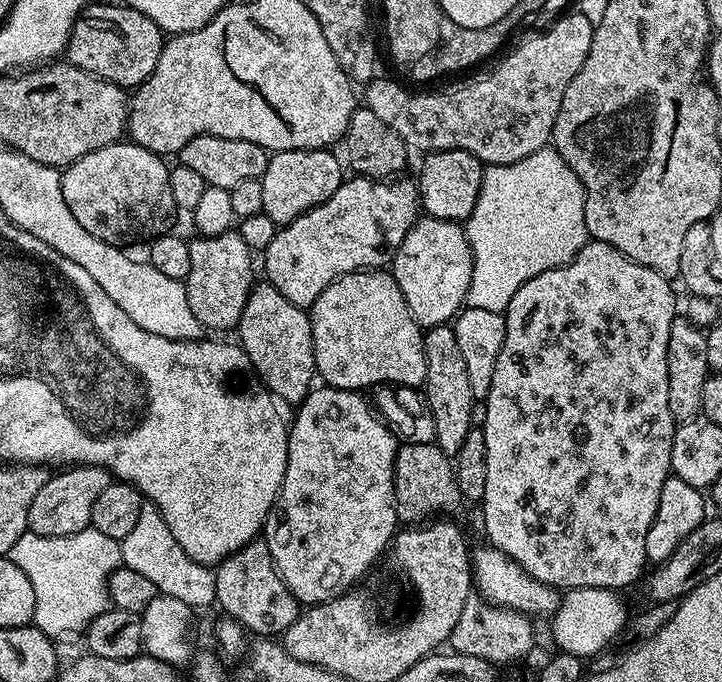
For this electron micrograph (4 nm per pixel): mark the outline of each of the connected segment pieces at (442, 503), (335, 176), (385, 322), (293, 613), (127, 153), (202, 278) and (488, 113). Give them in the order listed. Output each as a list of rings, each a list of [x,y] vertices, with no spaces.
[[[435,442],[401,443],[397,447],[394,462],[394,494],[396,495],[396,519],[408,526],[415,525],[417,522],[427,522],[441,514],[452,514],[452,511],[462,504],[453,461]]]
[[[303,148],[271,153],[264,175],[260,177],[263,212],[277,226],[283,226],[292,224],[314,206],[326,202],[326,198],[330,198],[330,194],[334,194],[334,190],[338,190],[338,186],[346,179],[345,165],[341,157],[337,156],[328,148]]]
[[[361,270],[330,282],[312,303],[310,315],[316,375],[327,387],[365,390],[381,384],[423,385],[424,332],[414,322],[391,271]]]
[[[263,538],[251,540],[215,565],[216,604],[224,614],[260,638],[279,637],[300,617],[302,605],[280,577],[270,546]]]
[[[117,142],[110,146],[102,146],[102,150],[94,150],[63,169],[62,198],[66,198],[66,206],[70,206],[70,214],[78,218],[78,222],[94,238],[102,238],[102,242],[119,245],[127,236],[148,236],[155,238],[169,231],[168,223],[172,220],[172,212],[177,211],[174,194],[170,194],[169,165],[164,164],[165,157],[150,148],[143,148],[131,142]]]
[[[229,230],[220,233],[217,236],[197,235],[188,240],[190,246],[190,274],[184,279],[186,286],[186,298],[190,301],[190,311],[193,312],[194,318],[206,330],[217,328],[218,331],[224,332],[227,328],[235,329],[242,318],[242,310],[248,301],[248,295],[252,292],[254,277],[252,277],[252,259],[254,253],[251,248],[242,242],[239,231]]]
[[[572,10],[549,32],[528,36],[517,48],[509,47],[489,72],[461,88],[449,92],[407,92],[396,80],[377,78],[368,81],[362,100],[405,140],[409,149],[466,150],[486,166],[513,164],[549,147],[562,94],[566,94],[570,78],[582,70],[582,62],[590,54],[593,27],[590,18]]]

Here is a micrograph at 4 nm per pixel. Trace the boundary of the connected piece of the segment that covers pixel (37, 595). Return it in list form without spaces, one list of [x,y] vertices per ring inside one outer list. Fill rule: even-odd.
[[[94,527],[82,529],[78,534],[66,534],[65,536],[39,536],[27,531],[14,542],[14,546],[7,554],[26,578],[30,578],[30,586],[34,586],[34,602],[36,614],[35,627],[41,628],[47,636],[59,638],[63,632],[83,633],[88,625],[96,620],[108,607],[108,576],[115,568],[121,567],[120,541],[114,538],[106,538]]]

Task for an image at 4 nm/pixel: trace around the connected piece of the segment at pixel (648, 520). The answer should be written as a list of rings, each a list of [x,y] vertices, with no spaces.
[[[589,239],[588,243],[582,246],[582,250],[576,255],[575,260],[558,266],[554,270],[546,270],[542,274],[527,280],[518,290],[518,294],[514,294],[514,298],[510,298],[510,306],[504,312],[506,338],[502,342],[502,350],[498,350],[498,362],[494,362],[494,378],[490,382],[490,394],[485,400],[486,420],[483,429],[484,437],[486,438],[486,494],[482,501],[482,507],[484,507],[484,532],[488,535],[487,543],[491,547],[502,550],[502,554],[506,554],[511,560],[518,562],[518,566],[522,566],[522,570],[526,570],[526,574],[538,578],[538,582],[546,582],[551,588],[557,590],[570,588],[624,590],[627,584],[632,584],[640,575],[642,575],[641,577],[645,575],[644,564],[649,563],[649,558],[646,554],[646,534],[650,534],[650,526],[654,522],[654,514],[658,510],[658,498],[662,494],[662,486],[668,481],[672,470],[670,450],[672,449],[672,439],[676,433],[678,423],[670,414],[670,386],[668,385],[668,375],[666,374],[666,346],[670,342],[670,322],[678,314],[676,296],[672,293],[672,288],[668,284],[671,284],[669,277],[650,270],[650,266],[642,266],[638,262],[626,258],[626,254],[614,250],[614,246],[610,246],[606,242]]]

